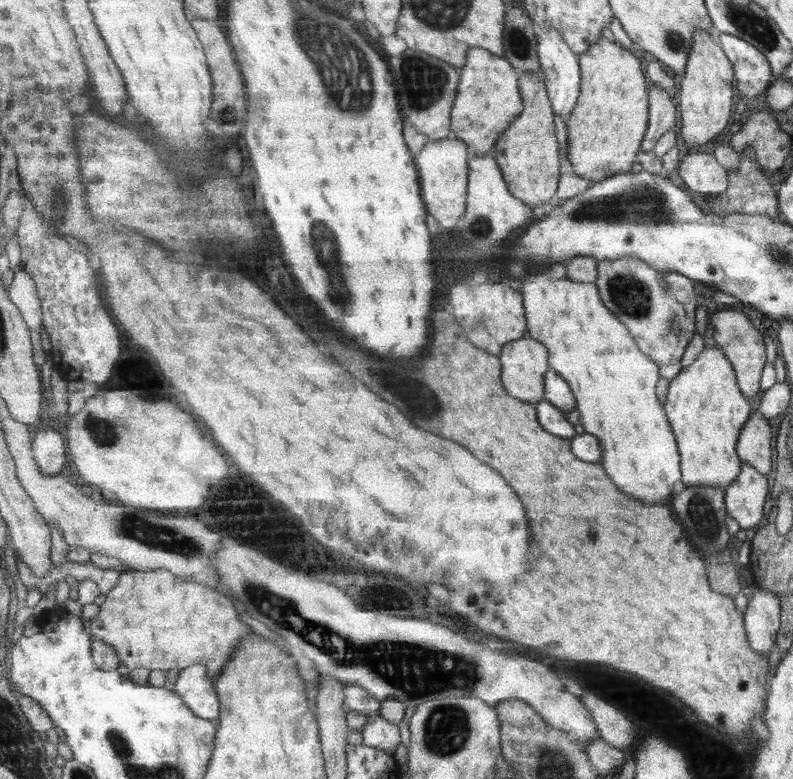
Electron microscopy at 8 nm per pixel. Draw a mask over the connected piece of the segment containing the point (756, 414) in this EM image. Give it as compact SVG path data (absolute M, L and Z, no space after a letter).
M759 410L753 411L736 440L736 454L741 464L748 463L764 475L771 470L771 434L767 421Z

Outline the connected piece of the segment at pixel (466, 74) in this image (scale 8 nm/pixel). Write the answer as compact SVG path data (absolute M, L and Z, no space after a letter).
M477 47L469 49L468 61L459 70L461 86L452 108L452 136L468 143L474 154L488 155L493 151L497 139L524 111L521 74L507 57Z

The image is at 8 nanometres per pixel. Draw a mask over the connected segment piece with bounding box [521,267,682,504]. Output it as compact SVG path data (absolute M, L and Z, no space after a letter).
M549 267L529 269L521 287L521 294L524 295L526 317L528 318L529 327L527 335L544 343L544 345L548 347L550 369L555 370L561 375L565 381L569 383L569 387L572 388L577 399L576 408L580 413L580 423L585 433L592 434L599 438L602 450L604 450L600 463L605 466L605 470L609 472L609 476L613 478L613 482L617 482L617 486L621 488L621 491L627 493L627 495L631 495L633 498L637 498L645 503L657 504L657 500L663 502L665 498L671 496L675 484L677 484L679 480L682 480L682 458L676 435L673 434L671 424L669 424L668 414L664 409L664 405L661 404L660 399L657 397L657 386L661 378L659 365L647 354L644 354L644 351L642 351L636 343L636 339L628 329L628 326L625 326L625 323L621 322L621 319L617 318L617 315L613 314L613 311L609 310L608 306L605 306L596 283L573 282L571 278L566 278L565 276L560 279L553 279L549 276L548 270Z

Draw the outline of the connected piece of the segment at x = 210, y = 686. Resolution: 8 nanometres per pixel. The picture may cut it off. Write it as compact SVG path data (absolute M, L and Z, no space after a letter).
M193 665L179 672L175 691L201 718L217 721L220 717L220 695L216 683L208 677L208 667Z

